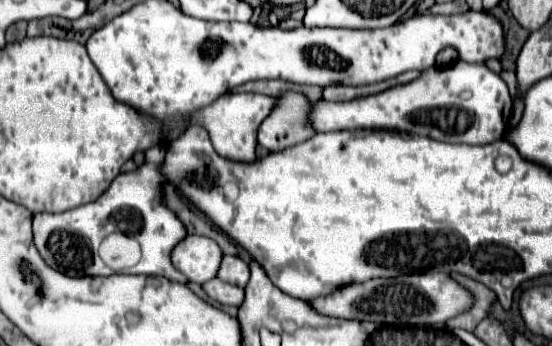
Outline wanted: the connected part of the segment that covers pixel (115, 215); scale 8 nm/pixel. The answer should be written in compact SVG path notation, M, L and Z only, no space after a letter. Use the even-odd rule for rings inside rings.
M150 148L146 150L146 164L140 166L136 172L128 172L128 174L120 174L114 178L114 182L110 184L110 188L94 202L60 212L60 214L36 214L34 216L34 244L38 248L38 252L42 254L42 258L56 270L68 274L68 276L110 276L119 272L127 272L127 274L146 274L146 276L164 276L168 280L174 282L182 282L186 284L186 276L182 276L170 262L170 252L172 248L186 236L186 230L182 226L182 222L176 218L176 214L172 210L168 210L162 204L162 194L160 194L160 186L164 182L162 174L158 172L160 162L164 160L164 148ZM112 232L124 232L134 236L140 242L142 255L136 265L130 268L130 261L108 261L105 263L103 257L98 254L101 242Z

